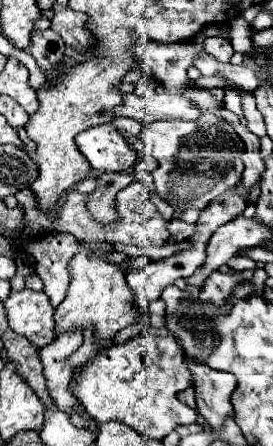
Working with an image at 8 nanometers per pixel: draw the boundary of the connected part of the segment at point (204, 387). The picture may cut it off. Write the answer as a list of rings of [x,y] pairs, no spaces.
[[[186,359],[186,365],[194,375],[196,405],[200,415],[208,421],[208,425],[222,427],[224,417],[232,413],[230,399],[236,389],[234,375],[214,371],[200,363],[190,363],[190,359]]]

